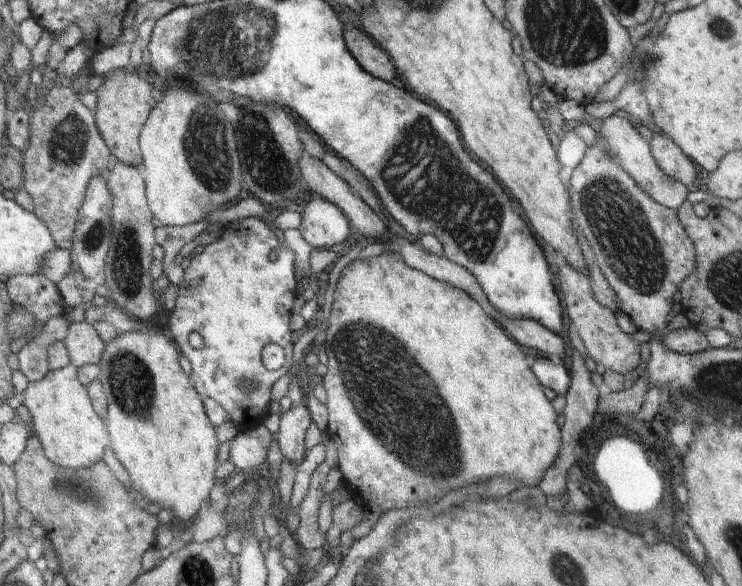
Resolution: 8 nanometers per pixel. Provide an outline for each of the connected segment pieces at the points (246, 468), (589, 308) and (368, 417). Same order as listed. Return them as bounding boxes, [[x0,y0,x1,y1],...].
[[229,425,274,473],[558,261,642,375],[318,249,560,514]]

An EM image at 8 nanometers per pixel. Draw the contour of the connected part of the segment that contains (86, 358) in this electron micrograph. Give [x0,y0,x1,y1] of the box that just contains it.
[65,321,106,368]

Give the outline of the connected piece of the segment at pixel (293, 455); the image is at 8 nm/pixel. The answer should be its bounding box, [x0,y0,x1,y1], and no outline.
[275,399,310,464]

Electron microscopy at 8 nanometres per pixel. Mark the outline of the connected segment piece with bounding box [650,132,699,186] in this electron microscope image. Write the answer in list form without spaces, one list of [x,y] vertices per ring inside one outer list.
[[[662,132],[654,133],[650,140],[650,148],[653,149],[654,160],[668,176],[686,186],[696,185],[699,177],[698,165],[686,156],[668,135]]]

